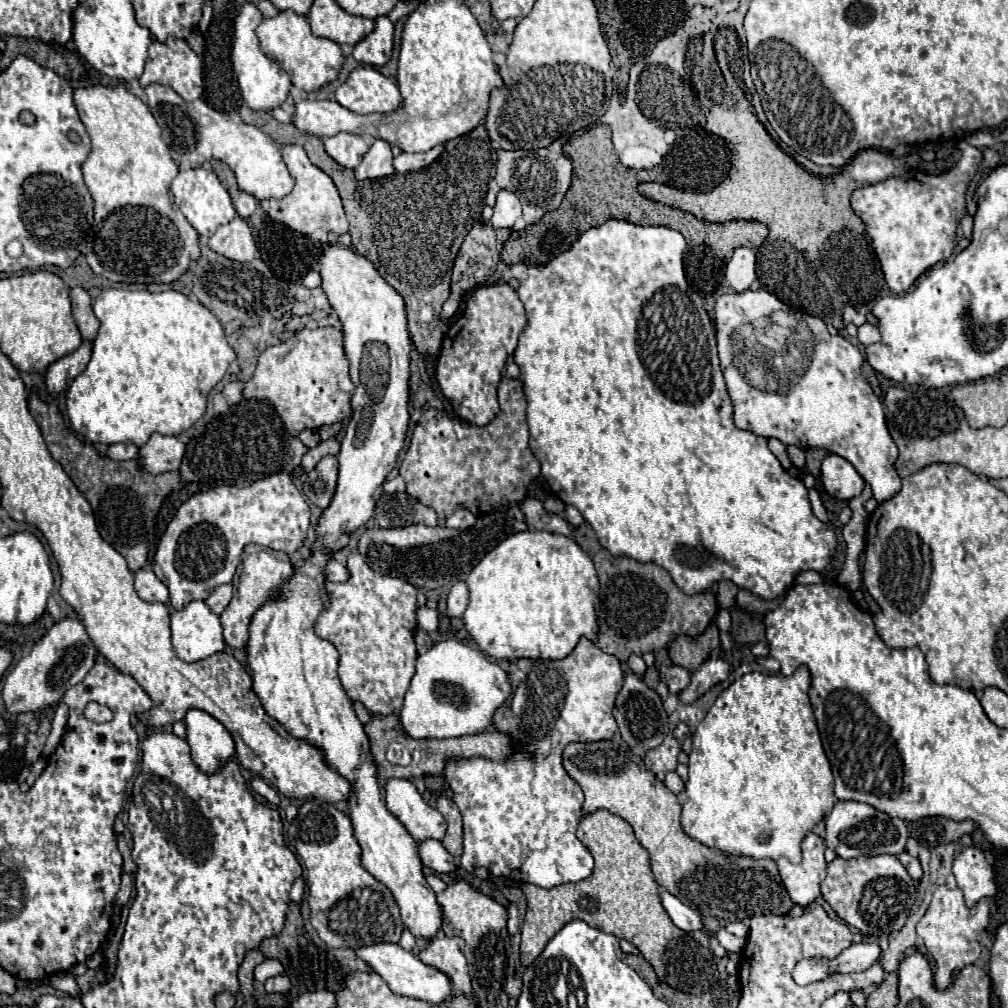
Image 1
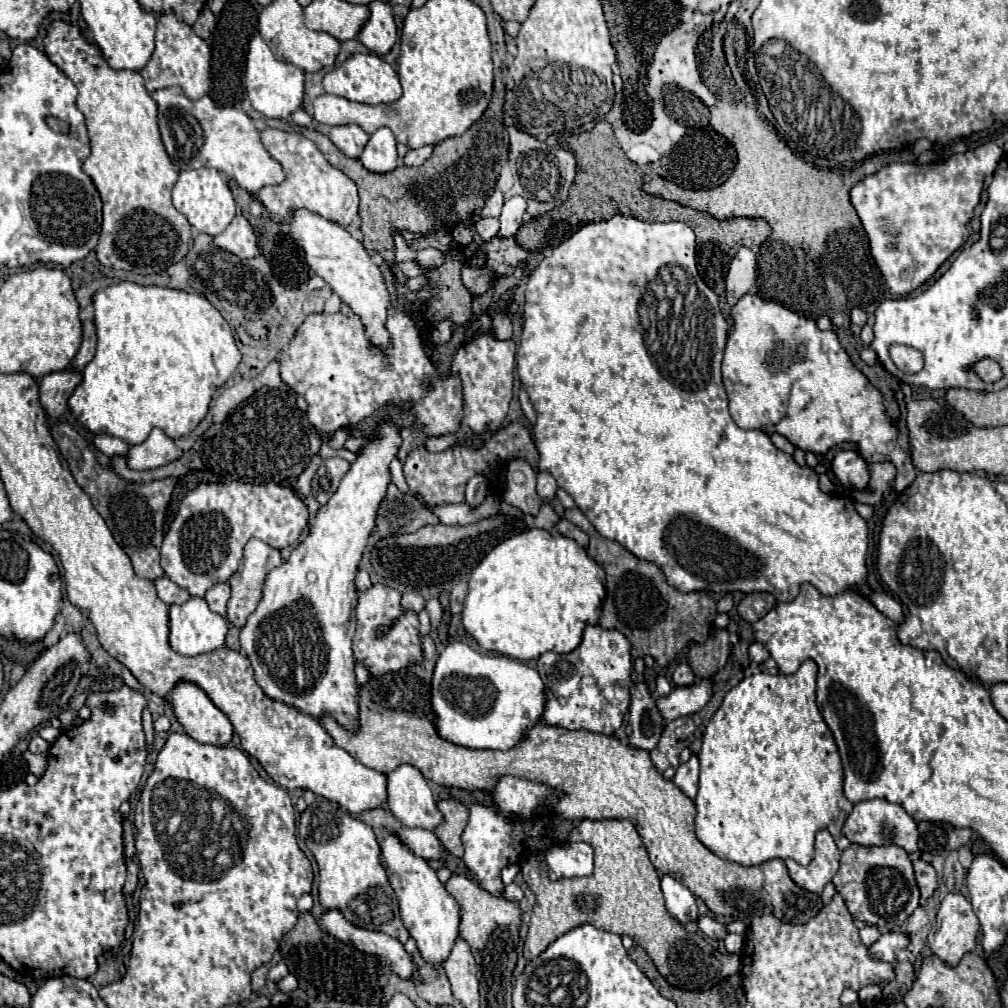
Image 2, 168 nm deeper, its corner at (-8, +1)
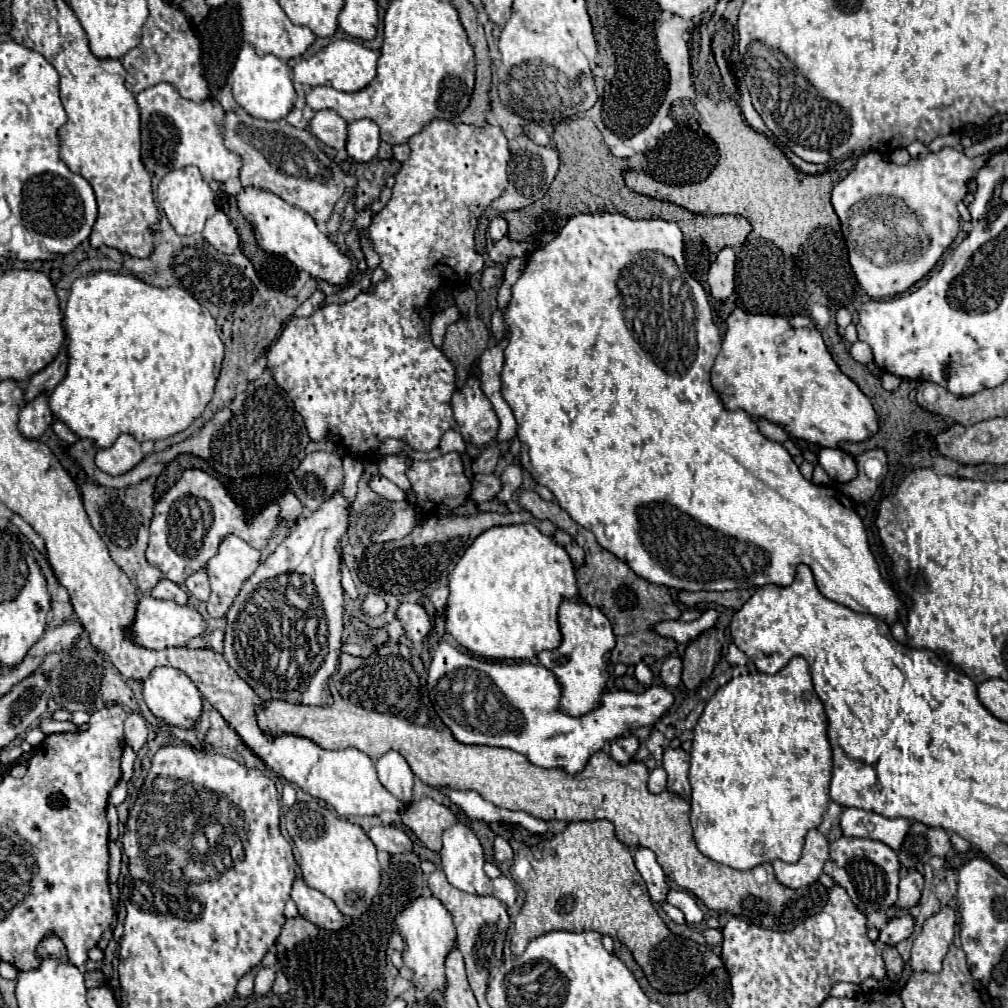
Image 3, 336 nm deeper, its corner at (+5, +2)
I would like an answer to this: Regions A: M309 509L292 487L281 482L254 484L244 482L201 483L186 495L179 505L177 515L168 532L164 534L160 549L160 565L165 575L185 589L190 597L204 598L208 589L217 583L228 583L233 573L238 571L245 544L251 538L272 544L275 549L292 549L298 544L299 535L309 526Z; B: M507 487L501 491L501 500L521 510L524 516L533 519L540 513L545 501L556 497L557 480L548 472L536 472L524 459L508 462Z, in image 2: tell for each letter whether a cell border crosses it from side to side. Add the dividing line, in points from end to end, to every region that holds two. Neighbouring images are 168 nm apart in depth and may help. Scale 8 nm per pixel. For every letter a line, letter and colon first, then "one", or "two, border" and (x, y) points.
A: one
B: two, border (538, 472), (535, 477), (536, 493), (544, 501)

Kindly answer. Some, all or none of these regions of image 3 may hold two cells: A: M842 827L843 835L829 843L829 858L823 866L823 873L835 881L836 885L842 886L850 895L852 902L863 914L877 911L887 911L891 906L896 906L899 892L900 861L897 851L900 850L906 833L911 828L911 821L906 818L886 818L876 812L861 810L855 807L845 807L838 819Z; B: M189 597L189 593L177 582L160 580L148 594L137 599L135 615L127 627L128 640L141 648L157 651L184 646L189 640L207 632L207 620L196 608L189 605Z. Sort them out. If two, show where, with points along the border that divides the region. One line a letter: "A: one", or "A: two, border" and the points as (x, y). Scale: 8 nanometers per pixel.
A: two, border (842, 835), (871, 837), (882, 841), (896, 851)
B: two, border (148, 594), (153, 597), (172, 600), (181, 605), (188, 605)

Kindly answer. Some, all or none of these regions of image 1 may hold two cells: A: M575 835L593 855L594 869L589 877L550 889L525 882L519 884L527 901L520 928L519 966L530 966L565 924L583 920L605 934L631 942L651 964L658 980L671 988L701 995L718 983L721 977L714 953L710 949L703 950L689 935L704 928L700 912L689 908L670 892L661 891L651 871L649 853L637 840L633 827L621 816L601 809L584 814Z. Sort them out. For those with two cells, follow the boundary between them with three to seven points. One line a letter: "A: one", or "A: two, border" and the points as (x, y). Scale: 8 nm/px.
A: two, border (661, 891), (659, 896), (662, 908), (680, 929), (688, 933)

